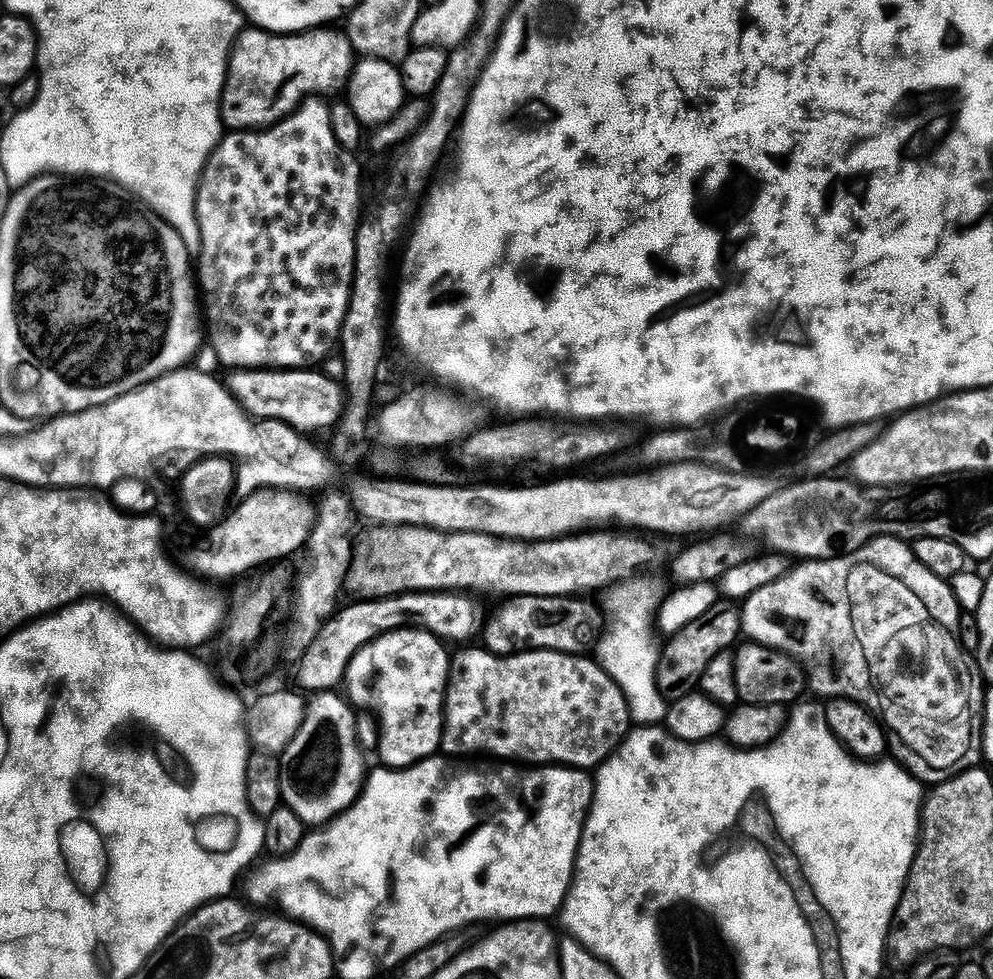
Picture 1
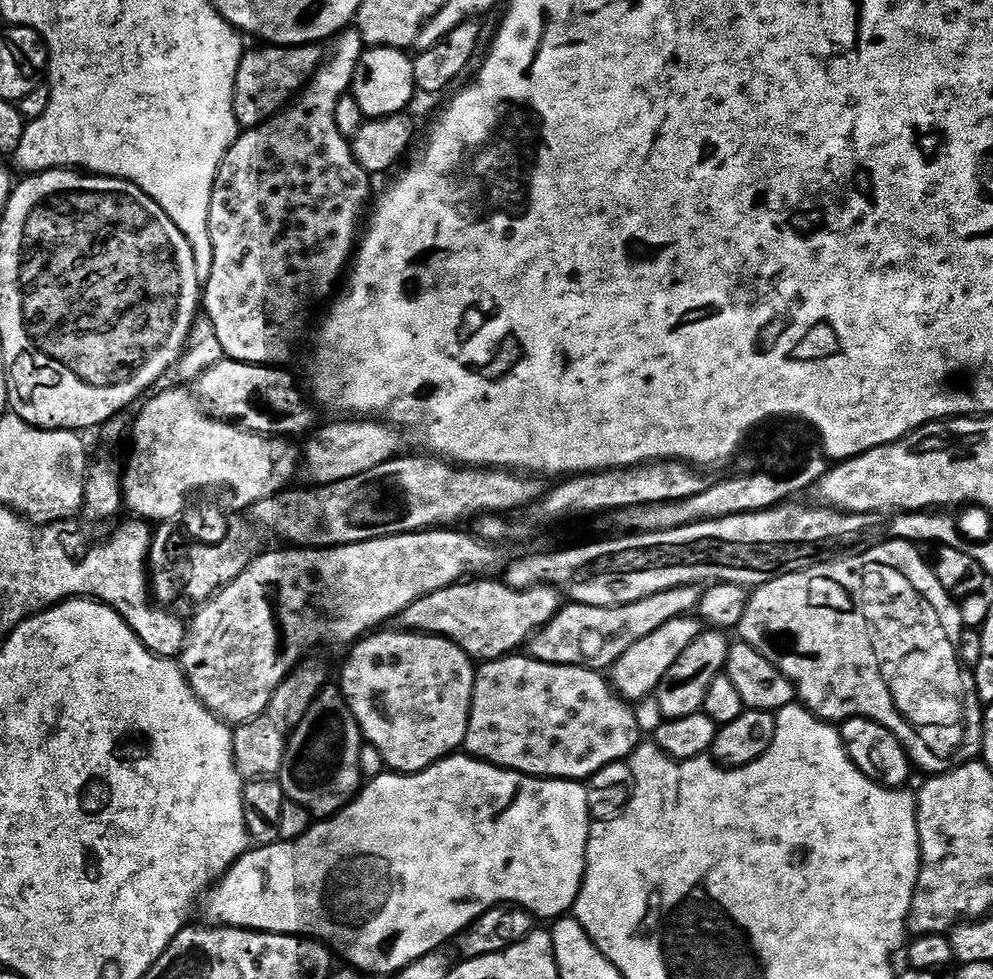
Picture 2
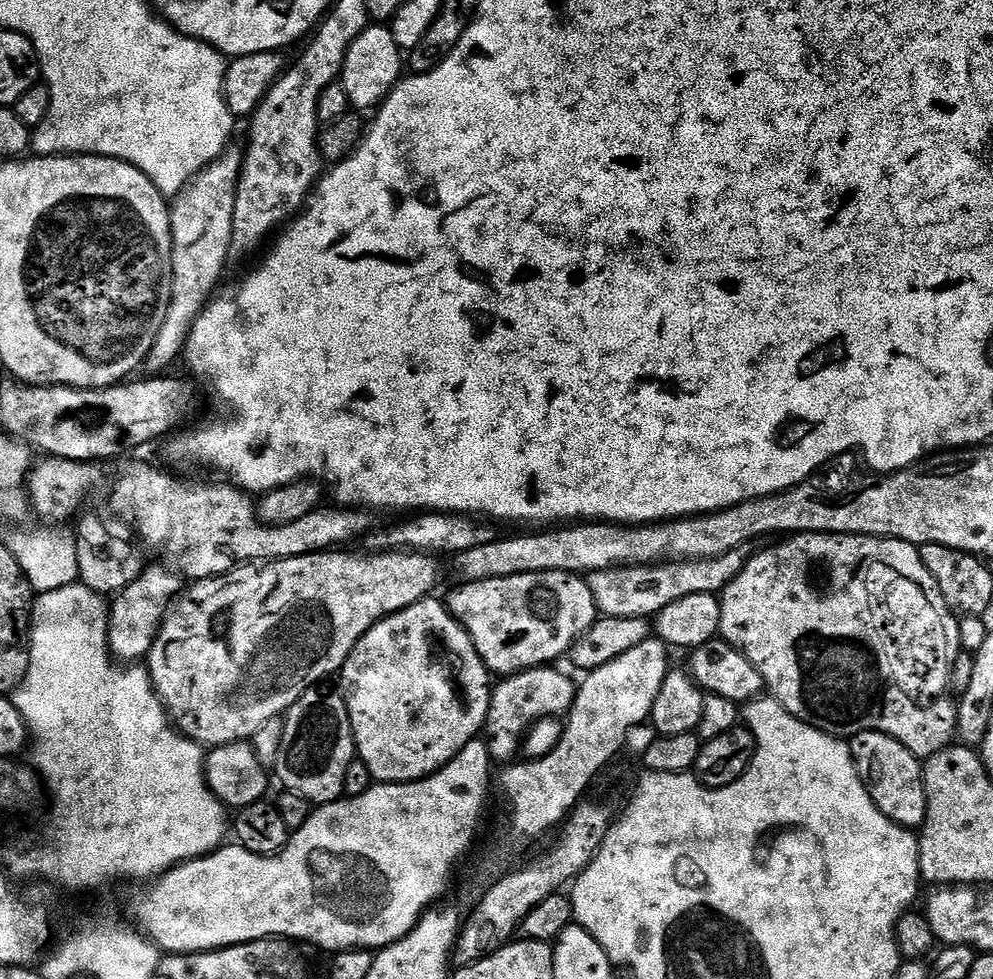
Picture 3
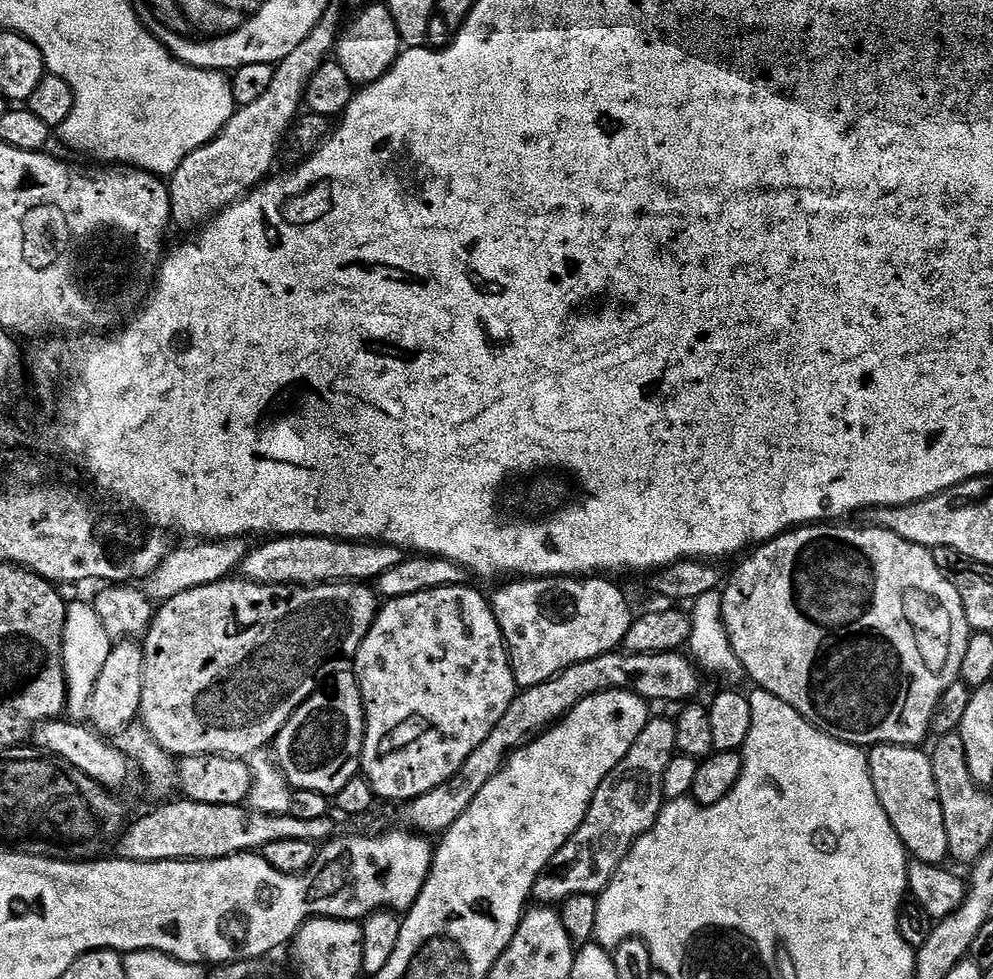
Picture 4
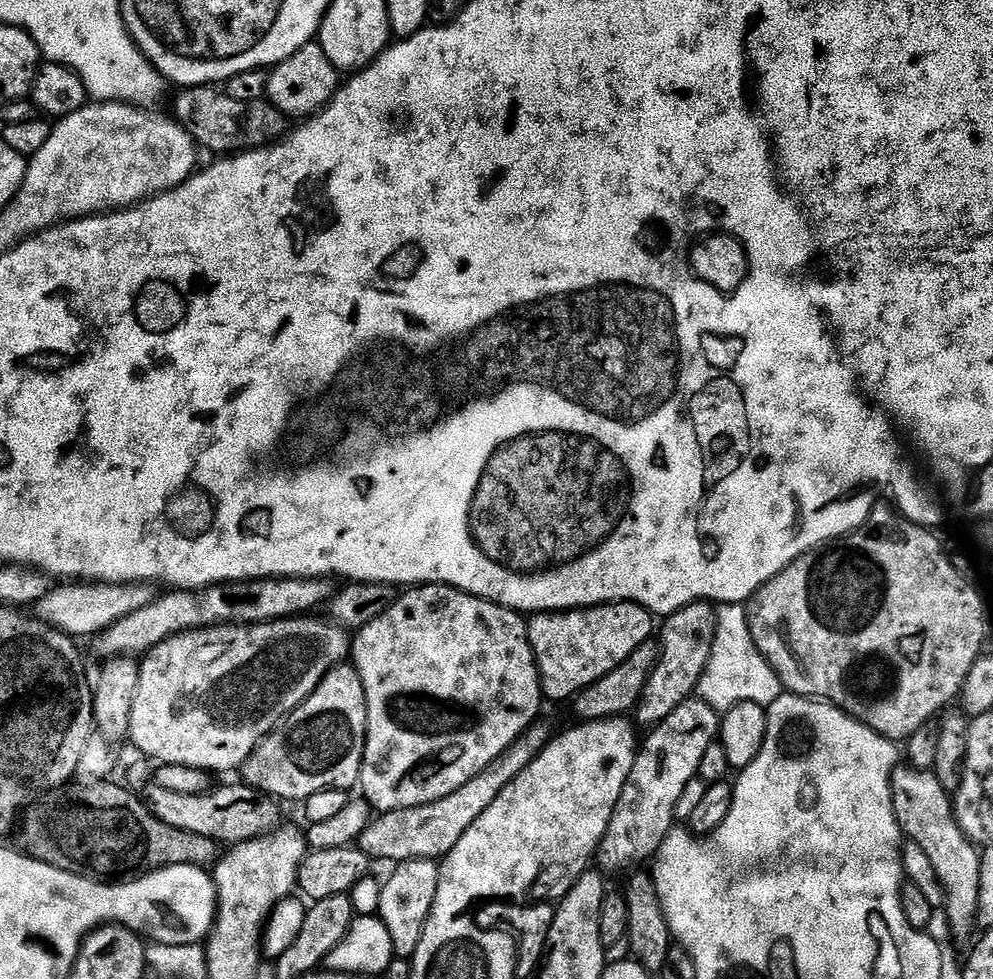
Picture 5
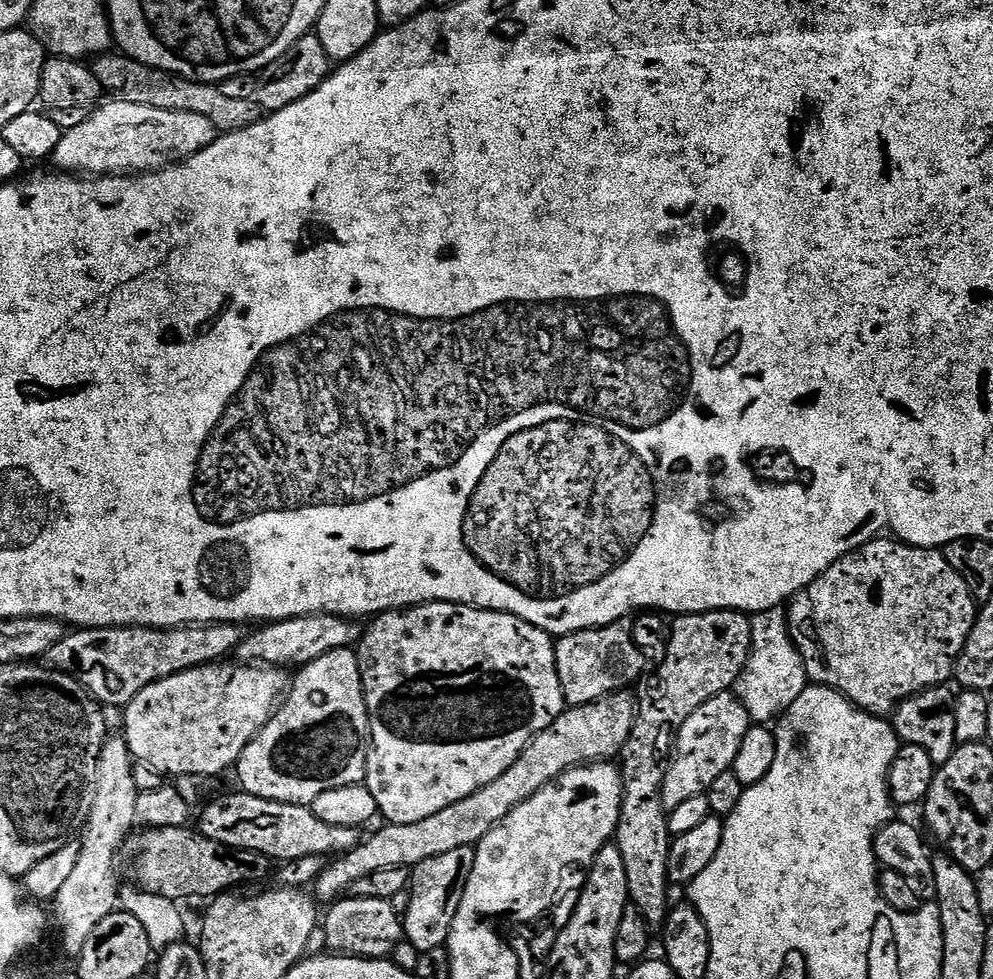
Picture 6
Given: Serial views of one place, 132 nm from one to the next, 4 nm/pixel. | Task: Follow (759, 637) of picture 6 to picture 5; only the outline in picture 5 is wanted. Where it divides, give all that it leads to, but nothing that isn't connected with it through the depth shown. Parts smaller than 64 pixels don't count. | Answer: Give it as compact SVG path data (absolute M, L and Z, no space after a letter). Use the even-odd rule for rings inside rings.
M743 603L720 604L716 608L716 637L712 640L712 656L698 683L698 692L717 710L730 709L738 702L767 706L781 696L782 685L778 674L754 642Z

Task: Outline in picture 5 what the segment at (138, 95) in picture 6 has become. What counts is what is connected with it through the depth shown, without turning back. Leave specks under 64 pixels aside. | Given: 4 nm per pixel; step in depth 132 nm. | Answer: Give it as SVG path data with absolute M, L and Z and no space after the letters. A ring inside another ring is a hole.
M184 86L177 92L180 93L177 94L176 101L172 104L173 110L176 111L175 119L194 137L201 149L209 148L212 152L220 152L216 154L232 154L237 150L262 148L269 142L281 139L289 131L289 117L277 110L267 99L246 101L230 98L227 91L220 89L219 92L216 86Z

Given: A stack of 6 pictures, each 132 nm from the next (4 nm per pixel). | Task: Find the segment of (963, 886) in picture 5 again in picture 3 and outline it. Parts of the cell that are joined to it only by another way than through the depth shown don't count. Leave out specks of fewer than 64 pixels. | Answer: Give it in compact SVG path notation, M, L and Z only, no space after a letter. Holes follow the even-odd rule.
M858 732L851 737L850 747L852 750L852 761L856 764L856 773L867 785L868 793L872 795L872 801L878 806L886 818L890 818L901 828L916 830L923 825L928 814L928 799L924 789L924 769L921 761L902 742L890 738L881 732Z

